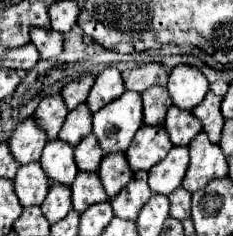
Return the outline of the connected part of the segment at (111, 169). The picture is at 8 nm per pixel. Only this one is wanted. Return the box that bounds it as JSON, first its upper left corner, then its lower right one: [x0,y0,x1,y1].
[99,152,133,198]

